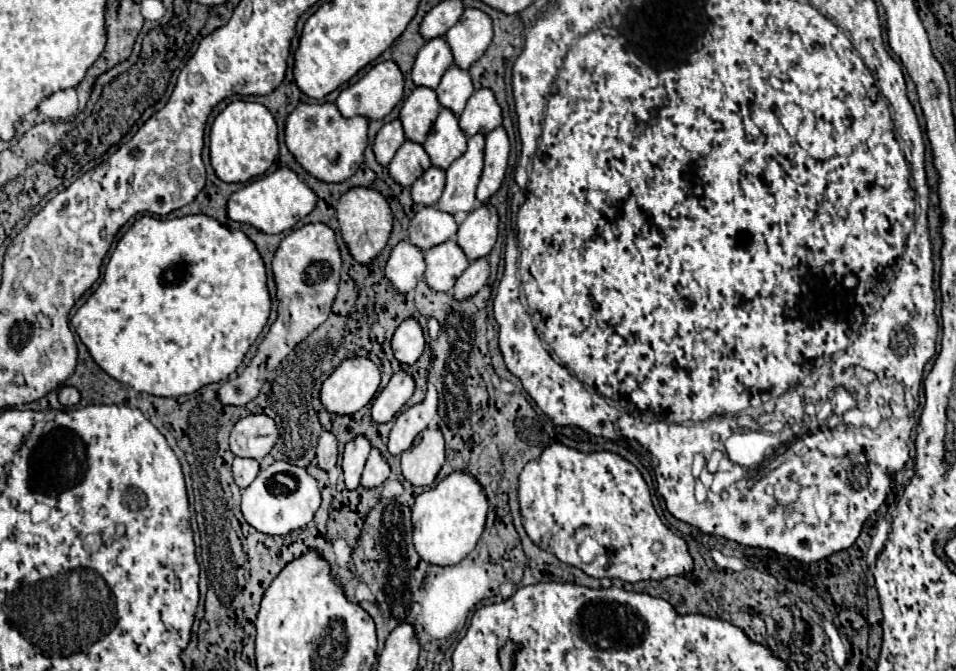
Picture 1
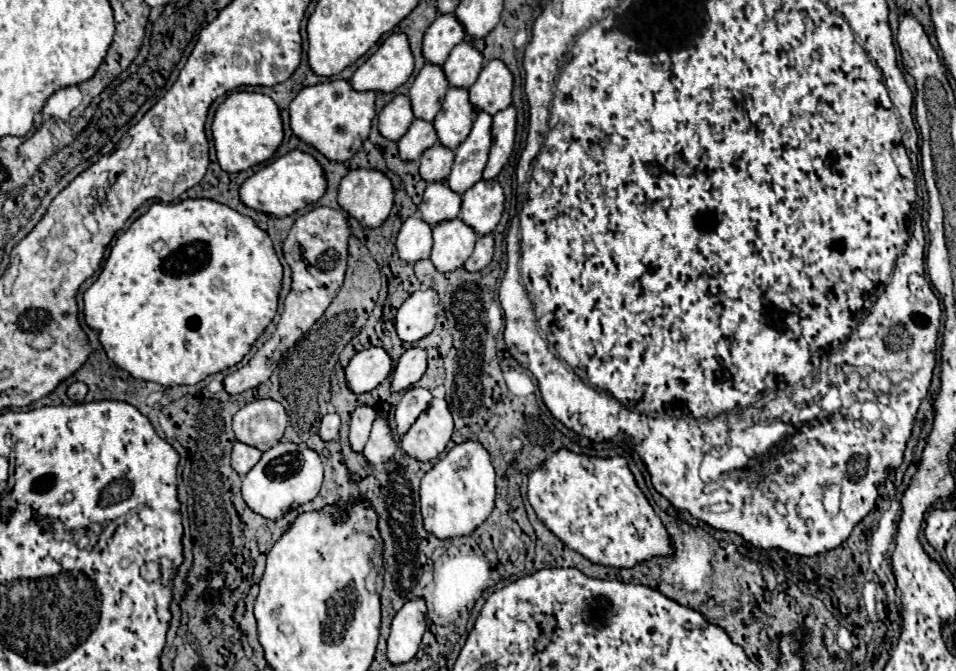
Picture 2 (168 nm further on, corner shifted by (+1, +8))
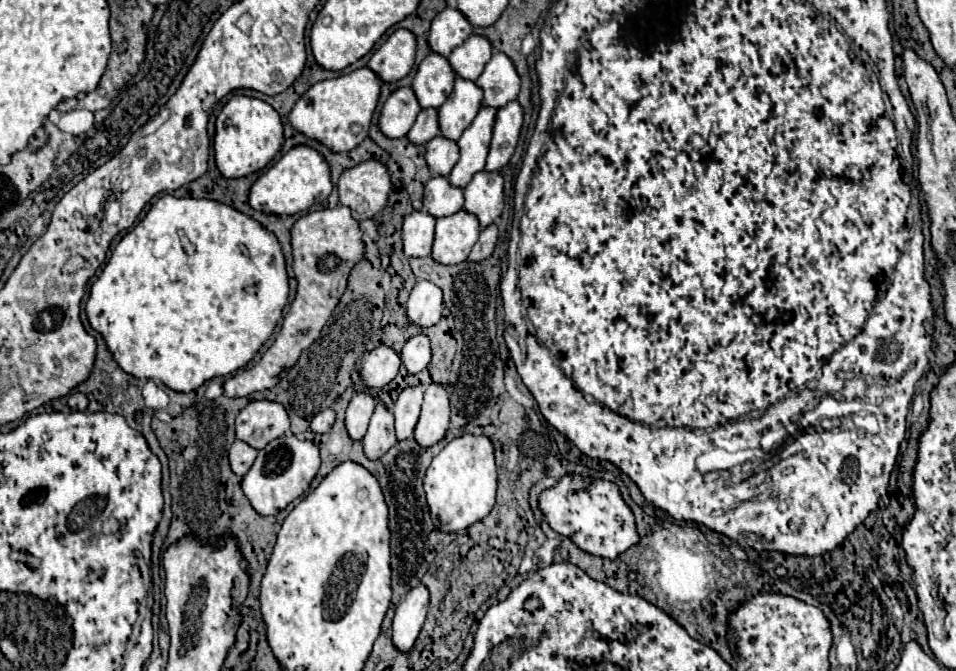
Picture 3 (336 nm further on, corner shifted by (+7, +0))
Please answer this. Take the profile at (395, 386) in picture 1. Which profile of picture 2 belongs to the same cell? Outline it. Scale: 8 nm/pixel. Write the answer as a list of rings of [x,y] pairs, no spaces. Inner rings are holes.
[[[412,347],[412,349],[404,351],[404,355],[398,359],[398,365],[392,373],[390,391],[394,391],[394,393],[406,391],[408,387],[412,387],[420,381],[424,371],[426,371],[426,351],[420,347]]]

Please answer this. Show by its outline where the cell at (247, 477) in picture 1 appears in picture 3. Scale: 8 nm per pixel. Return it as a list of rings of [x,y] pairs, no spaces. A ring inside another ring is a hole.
[[[234,441],[234,445],[230,447],[230,451],[228,451],[228,457],[230,457],[230,467],[232,467],[232,471],[236,473],[236,475],[246,475],[246,471],[252,467],[252,463],[254,463],[254,459],[256,459],[256,455],[258,455],[258,451],[254,449],[254,447],[250,447],[248,443],[244,443],[244,441]]]

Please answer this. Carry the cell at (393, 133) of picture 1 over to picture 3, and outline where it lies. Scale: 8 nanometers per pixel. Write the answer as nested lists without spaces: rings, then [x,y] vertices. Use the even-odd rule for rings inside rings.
[[[412,87],[396,89],[384,103],[380,115],[380,131],[390,137],[398,139],[404,137],[416,121],[416,115],[422,111]]]

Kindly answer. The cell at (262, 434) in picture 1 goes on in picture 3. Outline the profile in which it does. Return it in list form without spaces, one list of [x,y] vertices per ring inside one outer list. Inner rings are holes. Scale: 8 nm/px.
[[[250,401],[236,417],[236,439],[254,449],[266,447],[266,443],[284,435],[288,429],[288,411],[278,401]]]

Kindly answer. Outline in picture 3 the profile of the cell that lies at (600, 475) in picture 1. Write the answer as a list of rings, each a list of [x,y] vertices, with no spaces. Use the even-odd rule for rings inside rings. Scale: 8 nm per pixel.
[[[566,475],[552,489],[546,489],[540,495],[538,503],[554,531],[564,537],[570,537],[580,549],[592,555],[614,559],[628,547],[638,543],[634,515],[622,499],[620,489],[610,481]]]

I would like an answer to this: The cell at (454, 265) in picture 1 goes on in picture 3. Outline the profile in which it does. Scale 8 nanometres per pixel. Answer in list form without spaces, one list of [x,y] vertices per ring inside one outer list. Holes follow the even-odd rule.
[[[460,209],[448,217],[436,221],[436,237],[432,247],[432,257],[438,263],[454,265],[468,259],[470,249],[478,241],[480,223],[476,215]]]

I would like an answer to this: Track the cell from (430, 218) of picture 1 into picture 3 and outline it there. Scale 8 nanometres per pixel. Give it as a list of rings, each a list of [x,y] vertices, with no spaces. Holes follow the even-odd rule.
[[[436,175],[424,187],[424,211],[434,217],[446,217],[464,207],[464,189],[450,185],[448,177]]]

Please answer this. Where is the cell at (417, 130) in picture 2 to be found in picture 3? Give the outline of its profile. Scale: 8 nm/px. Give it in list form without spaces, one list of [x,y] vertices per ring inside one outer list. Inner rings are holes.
[[[422,109],[416,117],[416,123],[408,131],[408,139],[414,139],[414,143],[428,143],[434,139],[434,135],[440,135],[440,123],[438,123],[438,109]]]

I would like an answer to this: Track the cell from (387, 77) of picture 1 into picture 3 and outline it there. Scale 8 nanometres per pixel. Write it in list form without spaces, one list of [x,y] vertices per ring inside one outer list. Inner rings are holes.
[[[396,29],[386,43],[370,57],[368,67],[378,73],[384,83],[398,81],[408,75],[416,57],[416,37],[408,29]]]

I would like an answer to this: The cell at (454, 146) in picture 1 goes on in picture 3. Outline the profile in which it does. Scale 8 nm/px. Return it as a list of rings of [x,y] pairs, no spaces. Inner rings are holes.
[[[458,77],[454,83],[454,91],[438,109],[442,135],[458,141],[462,131],[474,121],[474,115],[480,111],[480,107],[482,107],[482,89],[474,81]]]

